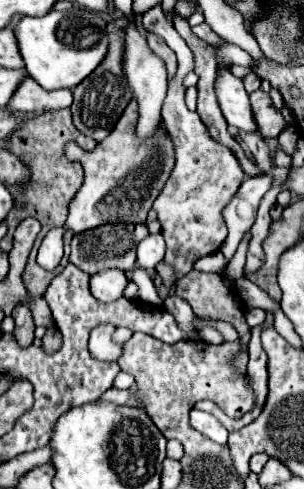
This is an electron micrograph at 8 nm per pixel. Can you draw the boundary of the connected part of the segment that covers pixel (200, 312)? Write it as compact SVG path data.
M191 270L187 276L183 276L183 278L175 284L175 288L177 288L175 292L179 294L179 297L185 299L190 304L191 308L193 308L193 312L195 312L199 318L229 322L229 324L239 332L241 352L235 356L235 362L237 362L237 368L243 368L241 362L247 362L247 360L249 360L247 346L249 346L249 338L251 338L251 328L249 328L249 324L245 322L243 302L241 302L241 298L239 298L239 294L237 294L235 290L225 288L219 274L205 274L205 272L197 272L197 270Z

